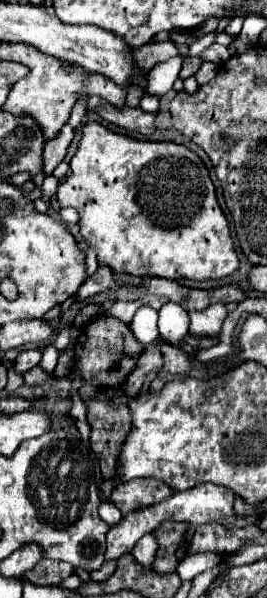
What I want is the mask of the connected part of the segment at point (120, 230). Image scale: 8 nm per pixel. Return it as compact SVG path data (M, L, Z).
M87 122L79 148L69 164L71 176L59 184L57 200L61 206L71 206L79 212L81 236L97 248L99 264L113 268L117 274L161 276L169 280L225 278L237 270L239 260L227 218L215 196L215 186L201 158L189 148L173 142L133 140L111 132L99 122Z

